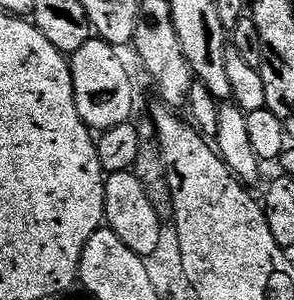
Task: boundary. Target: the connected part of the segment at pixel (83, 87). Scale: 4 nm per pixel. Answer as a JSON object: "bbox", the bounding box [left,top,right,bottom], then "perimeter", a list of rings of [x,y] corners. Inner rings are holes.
{"bbox":[71,37,133,133],"perimeter":[[[100,37],[89,39],[83,49],[71,55],[75,109],[79,109],[85,126],[97,133],[128,123],[132,116],[129,114],[133,111],[133,83],[124,61],[117,55],[120,54],[115,48]]]}

